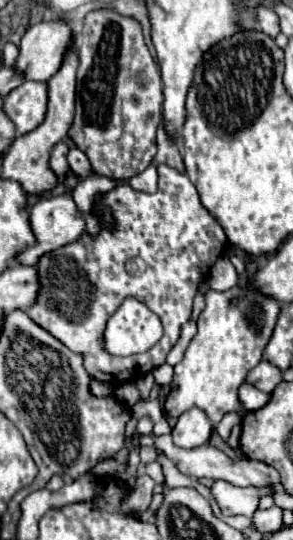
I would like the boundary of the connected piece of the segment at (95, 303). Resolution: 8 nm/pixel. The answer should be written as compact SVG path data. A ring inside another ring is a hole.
M158 165L156 193L142 193L124 183L114 187L112 193L108 193L102 203L94 207L94 211L100 213L104 207L110 207L114 211L114 219L118 219L118 231L106 231L102 227L98 237L84 233L78 241L42 255L36 265L40 275L40 293L34 307L30 307L26 315L42 329L52 333L58 341L62 341L72 353L82 355L84 367L94 379L122 385L134 377L144 377L166 361L168 351L180 337L180 327L190 319L192 299L200 289L200 283L208 277L210 267L224 253L226 235L216 219L212 219L212 215L202 207L196 187L190 183L190 179L168 165ZM126 297L134 297L144 303L152 313L160 317L164 327L162 339L150 351L138 357L114 357L104 349L106 321L116 313Z

